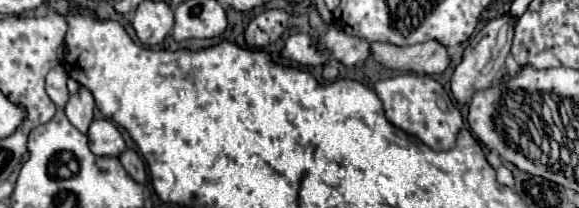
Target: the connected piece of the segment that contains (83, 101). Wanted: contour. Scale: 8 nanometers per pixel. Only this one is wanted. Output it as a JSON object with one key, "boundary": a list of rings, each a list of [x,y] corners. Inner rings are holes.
{"boundary":[[[81,88],[77,94],[73,94],[65,106],[65,114],[69,118],[69,122],[83,134],[87,134],[91,122],[93,122],[93,108],[95,108],[95,102],[93,102],[93,96]]]}

